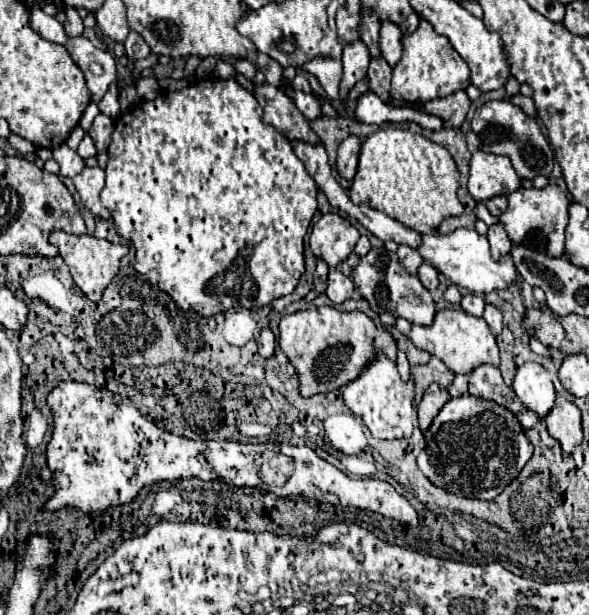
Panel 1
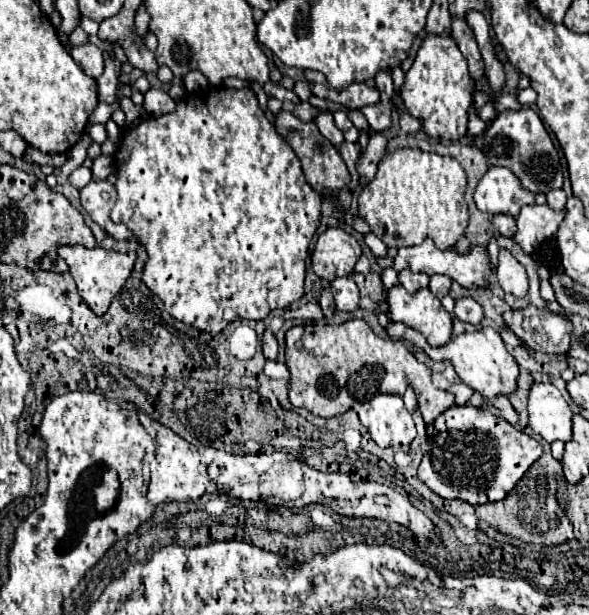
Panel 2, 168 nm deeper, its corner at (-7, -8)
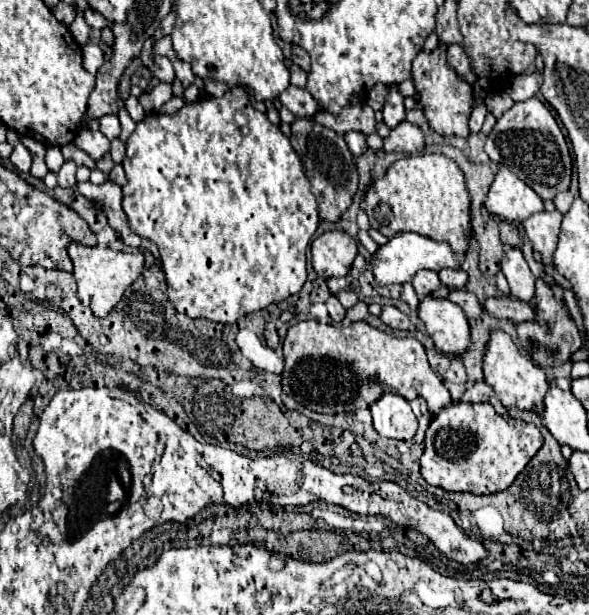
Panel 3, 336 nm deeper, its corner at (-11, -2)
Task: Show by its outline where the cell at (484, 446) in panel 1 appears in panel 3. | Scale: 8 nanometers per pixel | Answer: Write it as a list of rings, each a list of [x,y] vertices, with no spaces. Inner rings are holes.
[[[451,403],[429,425],[421,475],[429,485],[445,491],[491,495],[505,491],[543,445],[543,435],[533,423],[497,415],[489,403]]]

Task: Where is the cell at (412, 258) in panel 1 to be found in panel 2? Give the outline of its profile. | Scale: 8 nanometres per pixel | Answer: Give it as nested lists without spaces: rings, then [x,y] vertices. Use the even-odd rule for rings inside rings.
[[[403,269],[403,273],[399,273],[399,283],[409,293],[415,293],[417,289],[423,289],[429,285],[429,277],[425,273],[411,273],[409,269]]]

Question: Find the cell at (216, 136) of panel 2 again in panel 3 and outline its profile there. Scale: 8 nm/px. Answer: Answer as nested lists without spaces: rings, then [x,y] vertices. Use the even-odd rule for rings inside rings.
[[[241,87],[229,89],[223,97],[185,103],[171,115],[155,113],[139,121],[127,139],[123,167],[127,173],[123,211],[129,227],[157,243],[167,281],[165,295],[179,313],[235,323],[243,315],[267,309],[301,291],[307,279],[305,251],[319,227],[317,201],[289,137],[249,103]],[[237,111],[245,113],[245,125],[237,125]]]

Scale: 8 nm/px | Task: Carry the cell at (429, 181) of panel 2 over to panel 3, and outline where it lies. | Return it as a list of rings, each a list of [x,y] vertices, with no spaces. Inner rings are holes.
[[[441,153],[431,155],[409,155],[395,161],[381,179],[375,179],[373,191],[367,191],[363,209],[369,215],[371,227],[383,233],[385,237],[395,237],[397,233],[419,233],[435,241],[449,243],[453,253],[465,253],[469,247],[469,193],[465,185],[465,175],[457,163]]]

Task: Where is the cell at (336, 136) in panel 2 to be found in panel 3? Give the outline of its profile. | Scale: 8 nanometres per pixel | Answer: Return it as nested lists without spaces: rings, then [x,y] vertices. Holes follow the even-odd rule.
[[[349,131],[345,133],[345,143],[349,145],[351,153],[357,157],[361,155],[365,149],[367,149],[367,143],[365,143],[365,135],[363,133],[357,133],[357,131]]]

